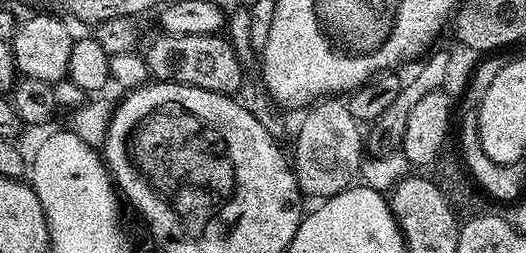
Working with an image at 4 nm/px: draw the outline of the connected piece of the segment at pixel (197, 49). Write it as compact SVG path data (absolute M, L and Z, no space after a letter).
M157 33L157 38L148 42L148 47L142 50L144 59L148 61L149 75L157 82L177 82L194 88L206 88L210 92L219 94L235 95L240 81L246 75L246 70L241 66L238 56L229 39L224 36L211 34L210 36L178 36L177 34Z

